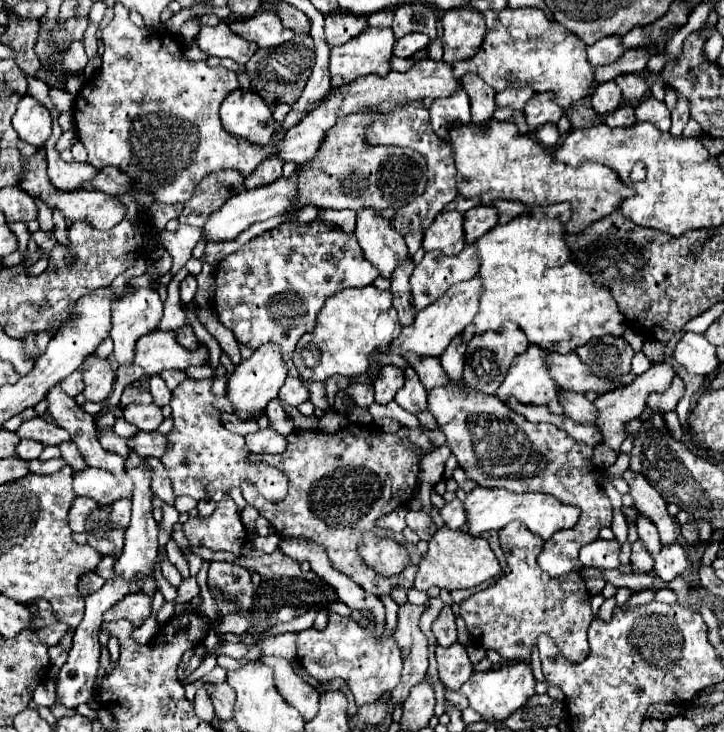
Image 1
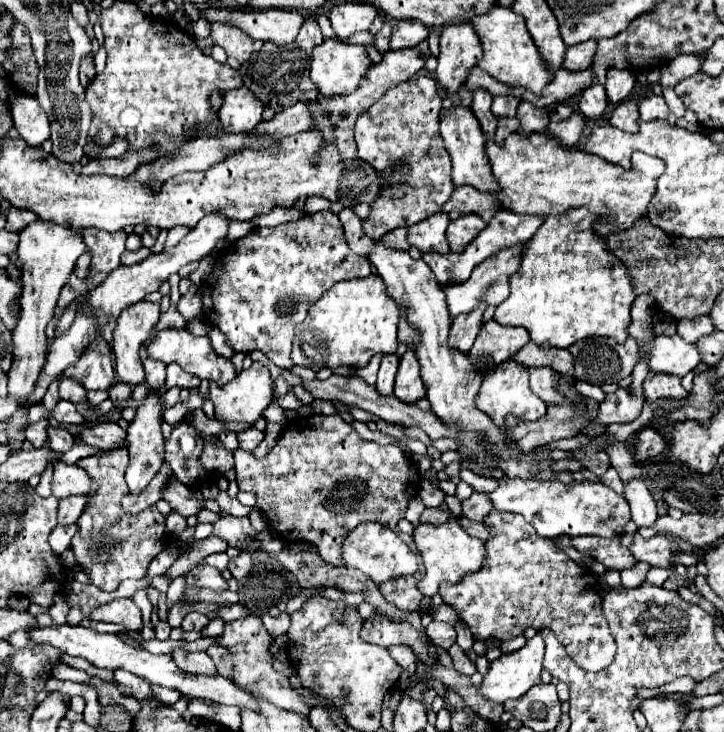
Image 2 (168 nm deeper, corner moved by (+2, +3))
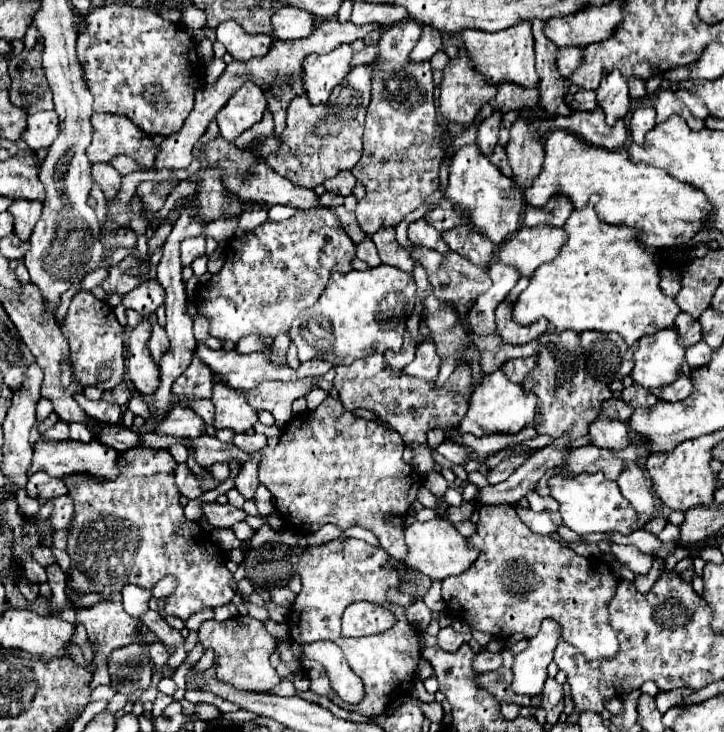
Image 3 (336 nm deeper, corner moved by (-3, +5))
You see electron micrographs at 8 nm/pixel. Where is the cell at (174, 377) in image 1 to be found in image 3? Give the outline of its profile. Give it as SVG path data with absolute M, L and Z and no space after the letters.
M192 358L192 364L178 376L178 380L172 384L172 392L176 396L196 396L196 398L210 398L214 386L214 374L198 362L198 358Z

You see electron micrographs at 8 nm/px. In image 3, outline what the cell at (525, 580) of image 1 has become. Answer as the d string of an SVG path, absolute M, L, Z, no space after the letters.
M482 506L478 530L468 538L468 542L470 546L480 548L480 556L474 566L454 578L442 580L442 598L454 618L468 622L472 630L480 630L500 638L508 638L516 632L532 638L534 634L538 634L540 622L550 618L560 624L562 640L578 648L580 654L584 654L588 660L612 658L618 652L618 640L608 622L608 604L618 586L618 578L612 576L606 562L592 562L558 544L550 536L534 534L528 526L520 522L512 506Z

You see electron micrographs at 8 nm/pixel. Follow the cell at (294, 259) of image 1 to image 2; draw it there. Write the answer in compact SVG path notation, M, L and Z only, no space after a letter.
M331 210L307 214L297 222L279 224L275 228L253 228L237 242L231 242L221 252L221 260L219 256L215 258L213 270L207 278L207 294L211 298L209 304L205 304L207 320L225 334L235 352L261 350L275 366L289 370L293 366L289 358L293 328L305 320L309 306L315 304L323 296L323 292L329 290L335 282L365 278L369 274L371 264L351 252L345 242L339 218Z

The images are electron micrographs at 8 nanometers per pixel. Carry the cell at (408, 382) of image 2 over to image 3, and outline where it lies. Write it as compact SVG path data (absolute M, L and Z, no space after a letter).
M422 342L416 348L416 358L406 366L406 370L402 370L406 376L414 376L414 378L422 378L426 382L434 382L440 370L438 362L438 354L434 354L434 346L430 346L430 342Z

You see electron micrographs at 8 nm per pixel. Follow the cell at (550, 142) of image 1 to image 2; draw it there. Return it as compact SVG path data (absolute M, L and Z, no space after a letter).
M557 112L551 114L551 122L549 122L549 134L553 134L563 146L575 146L579 144L579 140L585 136L583 134L585 128L585 120L581 114L571 114L567 120L561 120L557 116Z

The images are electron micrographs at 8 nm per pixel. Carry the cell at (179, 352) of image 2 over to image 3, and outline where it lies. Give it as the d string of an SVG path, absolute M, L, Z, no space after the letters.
M198 342L196 346L196 352L194 352L196 358L200 358L206 366L210 366L210 370L220 376L220 380L230 386L230 388L240 388L240 390L252 390L256 388L260 382L266 382L266 380L290 380L290 378L302 378L302 376L324 376L332 364L330 362L324 362L324 360L310 360L310 362L304 362L300 364L298 370L290 370L288 366L274 366L270 364L268 356L262 354L262 352L252 352L252 354L236 354L234 350L232 352L224 352L224 350L212 350L208 348L204 342Z

